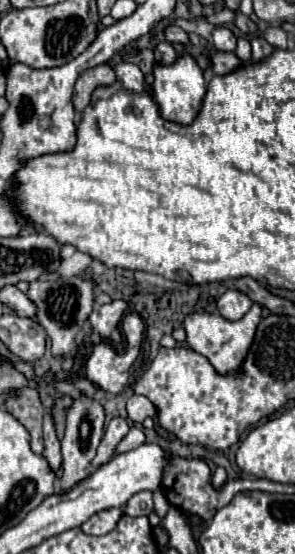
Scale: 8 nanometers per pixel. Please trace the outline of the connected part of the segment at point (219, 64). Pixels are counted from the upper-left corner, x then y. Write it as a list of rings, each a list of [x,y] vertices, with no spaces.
[[[214,52],[210,56],[210,60],[212,60],[212,72],[218,76],[230,74],[230,70],[238,70],[238,66],[242,66],[242,60],[232,52],[228,52],[228,54],[226,52]]]

